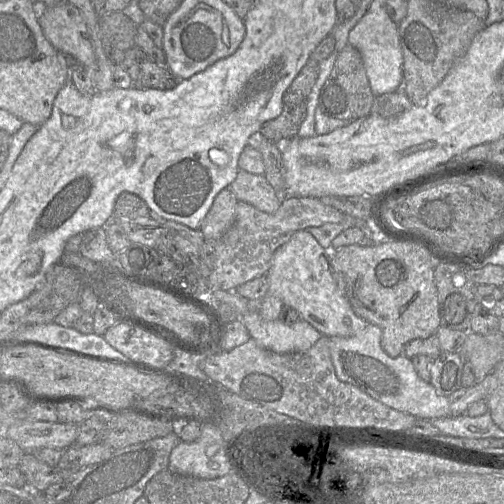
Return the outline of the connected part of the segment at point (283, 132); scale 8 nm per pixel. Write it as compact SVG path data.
M288 89L282 102L281 114L265 122L259 130L264 138L274 143L296 137L307 114L307 100L301 94Z

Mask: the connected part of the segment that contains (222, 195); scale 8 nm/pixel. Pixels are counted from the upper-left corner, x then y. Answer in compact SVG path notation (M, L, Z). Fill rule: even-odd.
M230 187L221 190L206 215L200 230L205 240L219 240L234 224L238 200Z

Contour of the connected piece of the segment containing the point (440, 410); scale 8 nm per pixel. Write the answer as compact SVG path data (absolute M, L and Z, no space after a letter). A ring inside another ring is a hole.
M368 323L361 332L353 336L329 337L330 355L337 378L360 388L386 406L413 415L417 419L450 416L448 397L439 394L430 382L419 377L411 358L403 354L397 357L387 355L381 347L381 336L380 327Z

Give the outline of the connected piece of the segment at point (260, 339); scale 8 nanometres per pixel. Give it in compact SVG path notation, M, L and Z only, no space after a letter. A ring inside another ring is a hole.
M247 312L241 319L257 344L275 353L296 353L308 350L322 334L307 321L286 324L279 319L265 320L259 312Z

